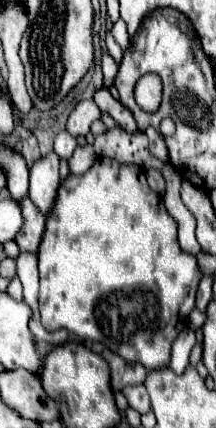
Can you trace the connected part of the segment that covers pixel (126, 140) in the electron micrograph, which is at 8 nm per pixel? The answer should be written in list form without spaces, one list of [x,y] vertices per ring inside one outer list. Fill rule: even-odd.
[[[119,125],[95,137],[95,153],[99,157],[111,157],[119,163],[131,163],[145,169],[155,169],[157,159],[149,153],[147,135],[145,133],[127,133]]]

